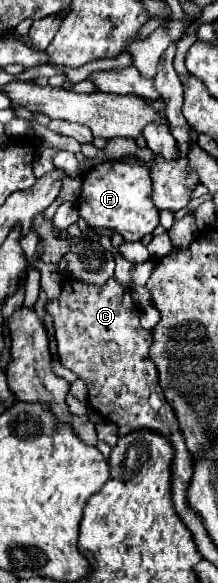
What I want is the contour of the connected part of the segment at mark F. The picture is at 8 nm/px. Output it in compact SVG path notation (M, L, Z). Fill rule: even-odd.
M110 159L92 167L84 175L82 193L78 197L78 213L90 227L112 229L120 233L124 241L140 241L144 235L152 233L160 221L160 213L156 213L156 207L148 197L150 191L152 181L148 177L148 169Z

